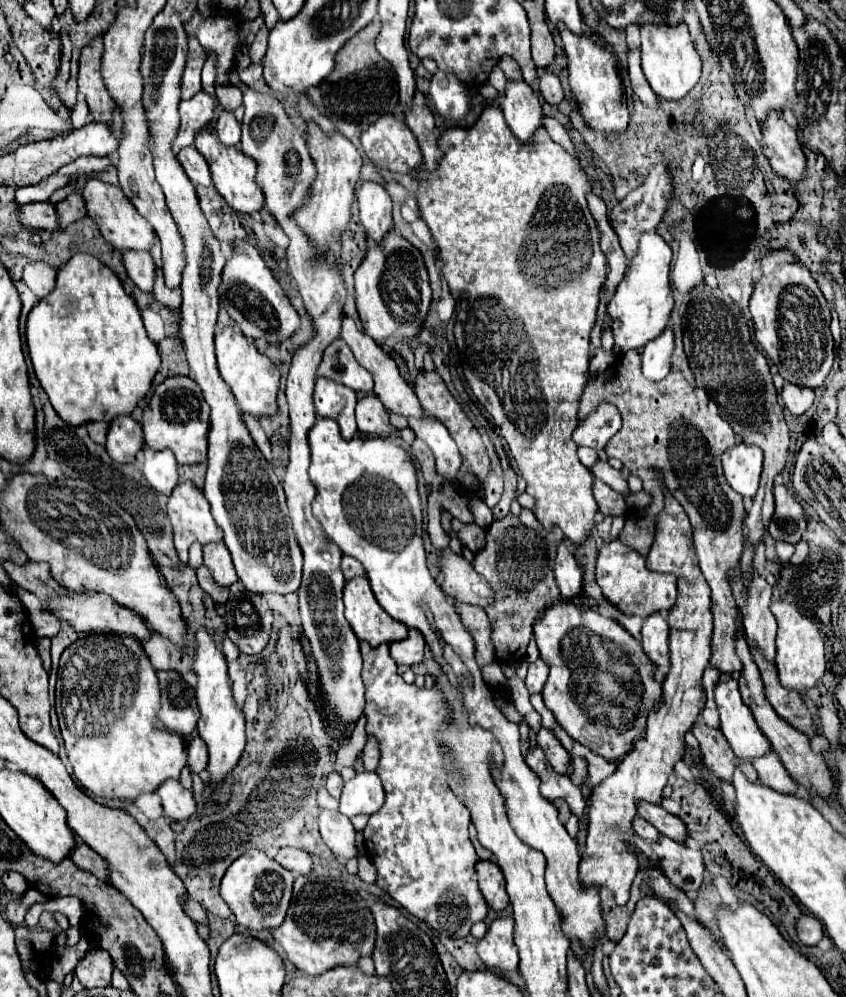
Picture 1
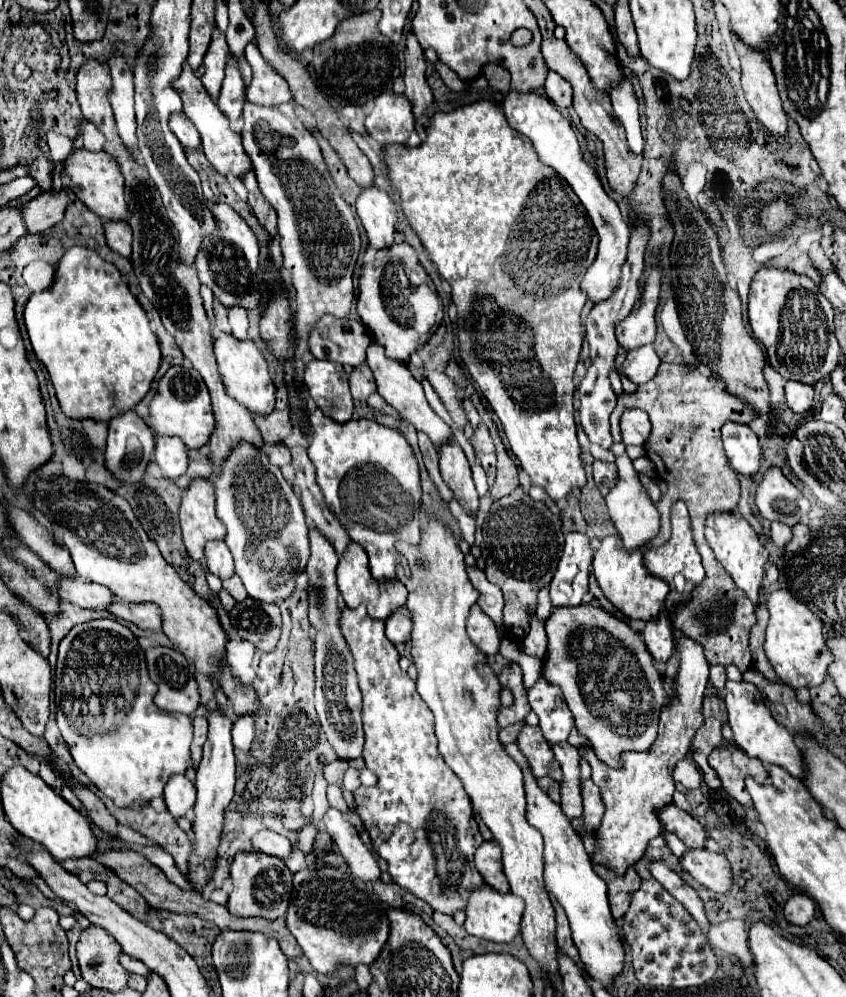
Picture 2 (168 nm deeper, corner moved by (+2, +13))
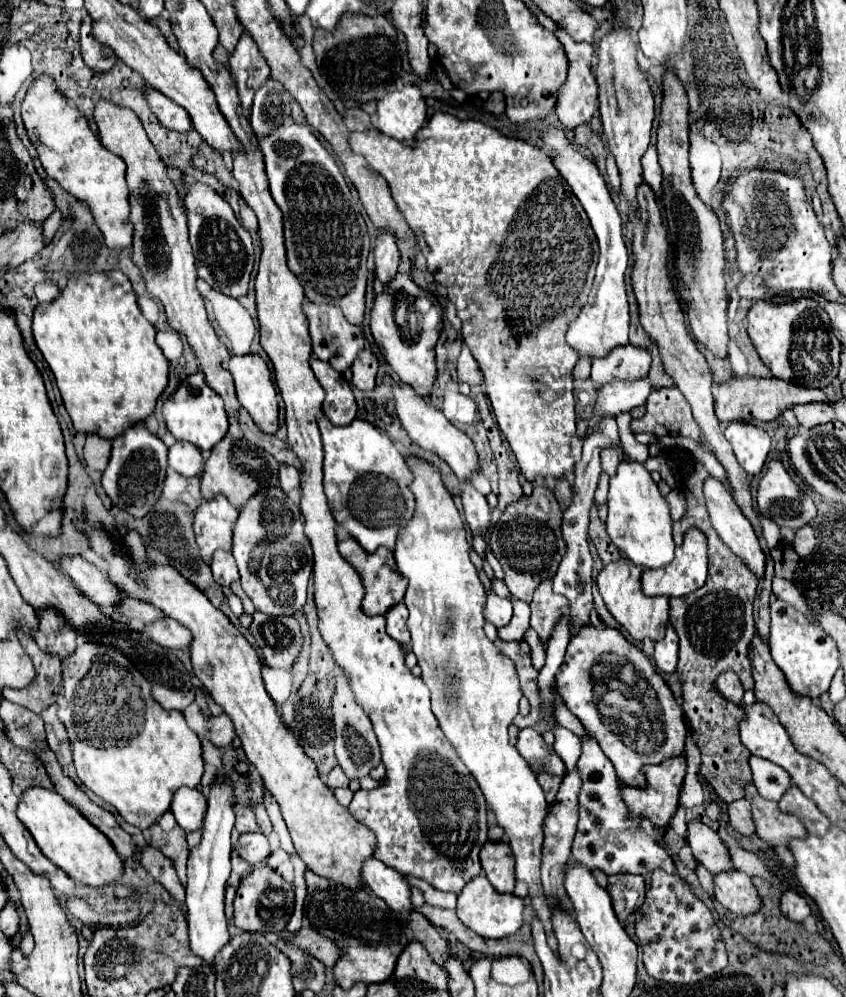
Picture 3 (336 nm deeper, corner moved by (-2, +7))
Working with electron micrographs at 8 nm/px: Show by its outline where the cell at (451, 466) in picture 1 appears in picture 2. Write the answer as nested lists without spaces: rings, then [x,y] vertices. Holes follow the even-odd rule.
[[[452,441],[448,445],[440,445],[438,453],[440,453],[440,473],[444,483],[452,489],[454,499],[462,505],[462,509],[468,515],[476,517],[480,497],[476,493],[472,471],[464,451],[460,449],[460,445],[456,445],[456,441]]]

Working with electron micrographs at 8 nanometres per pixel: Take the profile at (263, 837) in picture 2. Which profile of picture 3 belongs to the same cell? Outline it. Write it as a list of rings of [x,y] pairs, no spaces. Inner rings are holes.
[[[244,833],[244,835],[240,835],[236,849],[240,851],[240,857],[246,859],[250,865],[264,863],[272,855],[270,841],[262,833]]]

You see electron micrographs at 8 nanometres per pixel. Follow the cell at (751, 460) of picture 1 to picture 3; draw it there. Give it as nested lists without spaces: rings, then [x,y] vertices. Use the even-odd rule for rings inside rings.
[[[734,421],[724,429],[726,439],[730,441],[734,455],[740,467],[748,475],[758,475],[764,467],[764,461],[770,451],[770,437],[756,425]]]

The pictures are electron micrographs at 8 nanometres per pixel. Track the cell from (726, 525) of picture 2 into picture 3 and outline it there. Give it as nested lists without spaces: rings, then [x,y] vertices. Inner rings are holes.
[[[710,477],[706,483],[704,483],[704,497],[706,497],[706,505],[708,505],[708,513],[710,513],[710,521],[712,521],[712,527],[714,531],[718,533],[718,537],[722,539],[722,543],[738,557],[744,561],[744,565],[748,567],[748,571],[756,577],[756,579],[762,579],[764,577],[764,551],[758,543],[758,537],[754,533],[754,527],[752,523],[744,517],[744,513],[740,511],[740,507],[734,503],[734,499],[728,495],[728,491],[722,487],[722,483],[714,477]]]

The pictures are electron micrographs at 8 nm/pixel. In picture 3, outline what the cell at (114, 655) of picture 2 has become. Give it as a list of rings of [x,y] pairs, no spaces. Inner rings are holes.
[[[84,643],[78,647],[74,655],[68,655],[62,661],[62,691],[56,703],[58,719],[68,731],[76,773],[84,787],[94,791],[106,803],[114,805],[122,819],[134,827],[150,827],[164,811],[172,809],[178,825],[184,831],[200,829],[206,811],[206,797],[198,789],[188,789],[200,783],[204,771],[200,737],[186,725],[186,719],[180,711],[164,711],[160,703],[154,701],[148,679],[124,653],[100,643]]]

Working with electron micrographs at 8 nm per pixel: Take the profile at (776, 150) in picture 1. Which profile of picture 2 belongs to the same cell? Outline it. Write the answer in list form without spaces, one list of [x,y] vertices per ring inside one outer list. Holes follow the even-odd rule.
[[[734,33],[732,43],[742,63],[742,87],[746,101],[754,109],[756,119],[764,127],[768,127],[768,131],[782,135],[786,131],[786,113],[782,109],[776,79],[766,55],[758,49],[752,49],[750,45],[742,45],[740,37],[736,37]]]

